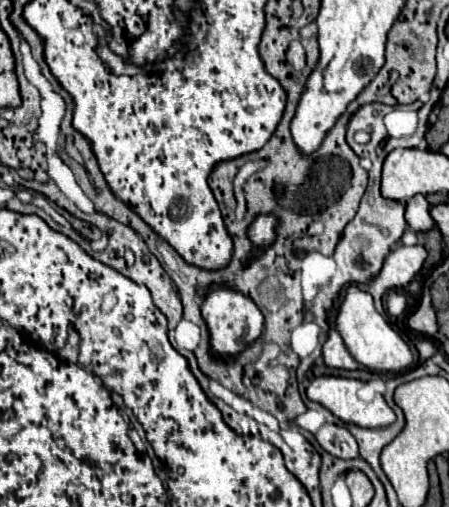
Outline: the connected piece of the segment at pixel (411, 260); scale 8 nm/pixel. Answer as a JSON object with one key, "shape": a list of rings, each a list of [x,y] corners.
{"shape":[[[415,244],[415,246],[397,246],[385,258],[381,272],[373,280],[361,284],[361,288],[367,290],[373,296],[375,306],[381,314],[385,314],[383,304],[381,304],[383,294],[389,288],[407,286],[413,280],[413,276],[421,270],[425,258],[427,258],[427,252],[419,244]]]}

